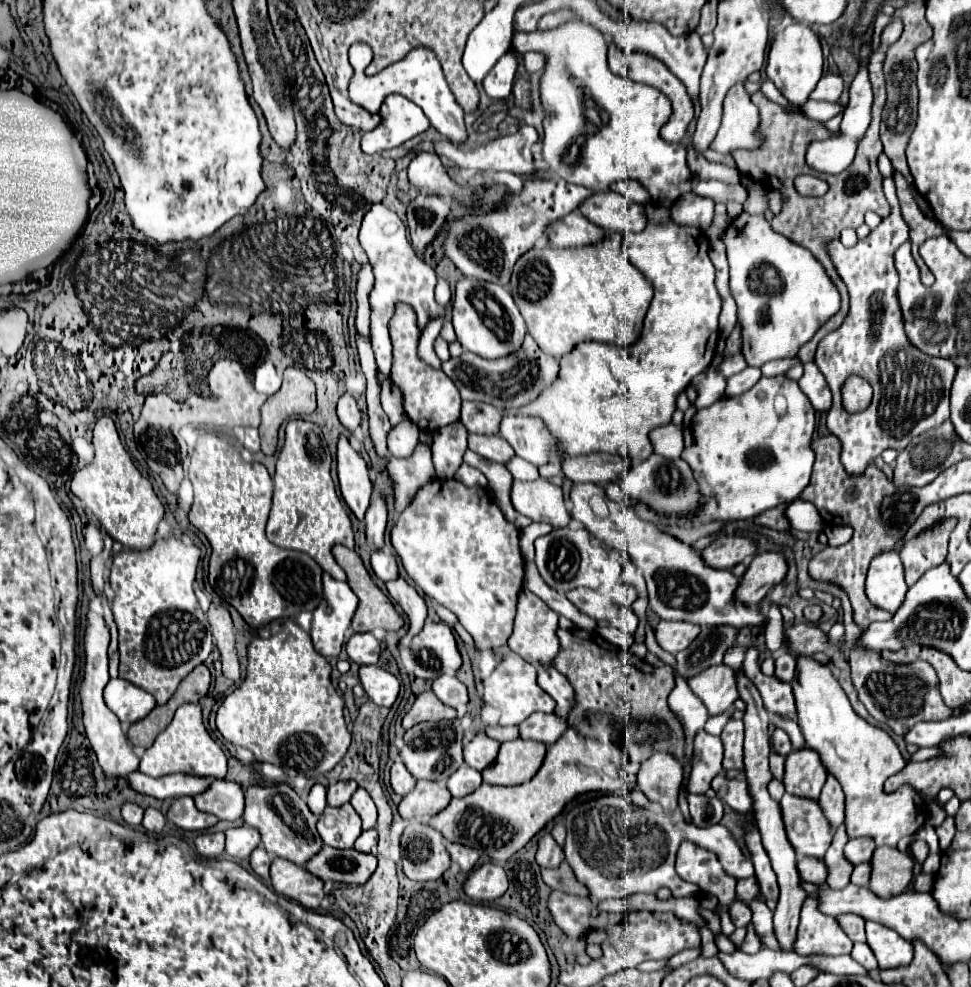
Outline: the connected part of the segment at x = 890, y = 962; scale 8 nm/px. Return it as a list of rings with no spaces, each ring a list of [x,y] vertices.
[[[878,922],[865,923],[867,944],[872,948],[878,964],[882,970],[906,966],[914,958],[914,946],[906,942],[898,932],[878,924]]]

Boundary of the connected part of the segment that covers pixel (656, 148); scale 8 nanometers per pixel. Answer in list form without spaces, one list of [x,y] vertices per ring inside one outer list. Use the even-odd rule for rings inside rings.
[[[574,18],[552,30],[518,32],[512,44],[518,52],[532,50],[546,58],[540,78],[540,102],[548,114],[544,118],[542,156],[552,172],[594,192],[610,190],[616,182],[632,178],[646,186],[655,206],[672,206],[674,200],[692,190],[694,178],[686,164],[684,146],[668,144],[660,138],[660,128],[672,114],[670,100],[646,84],[616,76],[606,64],[608,42],[598,28]],[[588,94],[606,110],[606,124],[596,126],[588,122],[582,106],[582,98]],[[576,142],[582,146],[582,160],[570,166],[562,156]]]

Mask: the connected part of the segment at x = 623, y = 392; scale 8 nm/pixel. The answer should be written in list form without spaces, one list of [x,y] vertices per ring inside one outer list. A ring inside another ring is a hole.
[[[668,222],[648,224],[642,232],[626,234],[624,246],[630,262],[646,276],[654,288],[654,298],[644,318],[644,328],[638,342],[628,348],[616,348],[604,342],[580,342],[560,358],[560,376],[550,386],[546,386],[538,398],[522,408],[506,410],[508,414],[542,418],[548,432],[554,434],[556,446],[566,456],[602,452],[626,454],[632,462],[646,460],[652,454],[648,432],[670,422],[680,392],[684,392],[692,378],[710,366],[716,352],[722,296],[714,286],[714,266],[708,258],[708,238],[702,238],[698,228],[682,228],[674,222]]]

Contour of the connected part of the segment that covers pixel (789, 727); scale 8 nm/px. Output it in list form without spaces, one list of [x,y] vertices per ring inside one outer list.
[[[775,716],[771,722],[776,727],[780,727],[787,732],[794,749],[800,749],[805,745],[804,737],[802,736],[801,730],[794,719]]]

